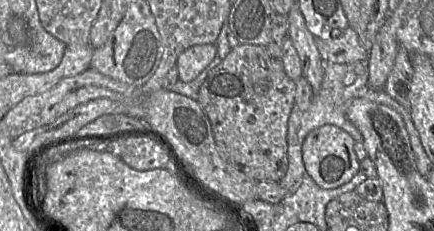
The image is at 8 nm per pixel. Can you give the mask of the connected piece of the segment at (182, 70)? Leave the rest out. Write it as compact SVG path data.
M214 44L195 45L177 58L178 77L182 82L191 82L214 60L217 48Z

